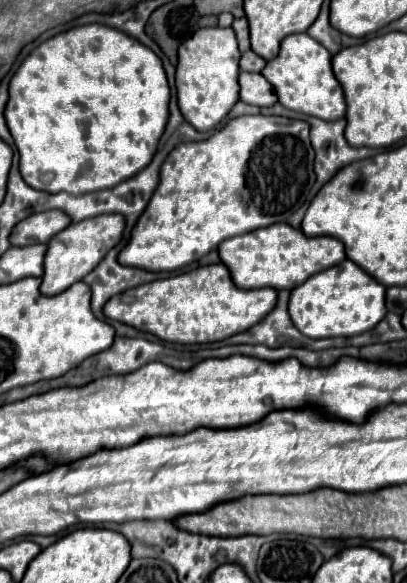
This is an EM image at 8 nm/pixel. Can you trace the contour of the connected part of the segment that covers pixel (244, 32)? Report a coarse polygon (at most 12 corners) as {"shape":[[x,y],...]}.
{"shape":[[234,19],[236,33],[240,51],[250,49],[246,19]]}

